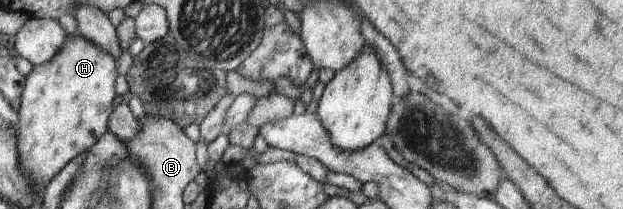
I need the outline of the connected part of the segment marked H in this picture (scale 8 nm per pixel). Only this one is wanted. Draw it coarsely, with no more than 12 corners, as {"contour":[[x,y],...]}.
{"contour":[[80,33],[27,74],[17,153],[37,192],[108,130],[117,62]]}

